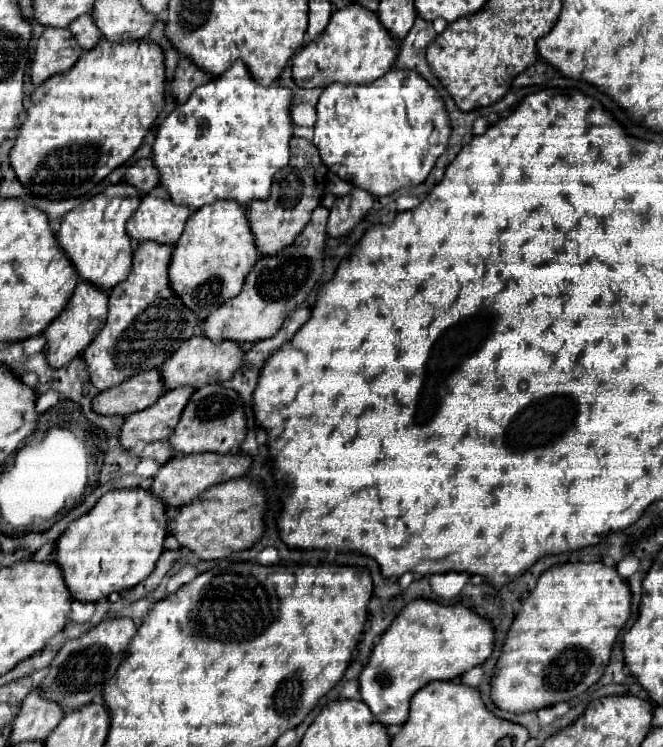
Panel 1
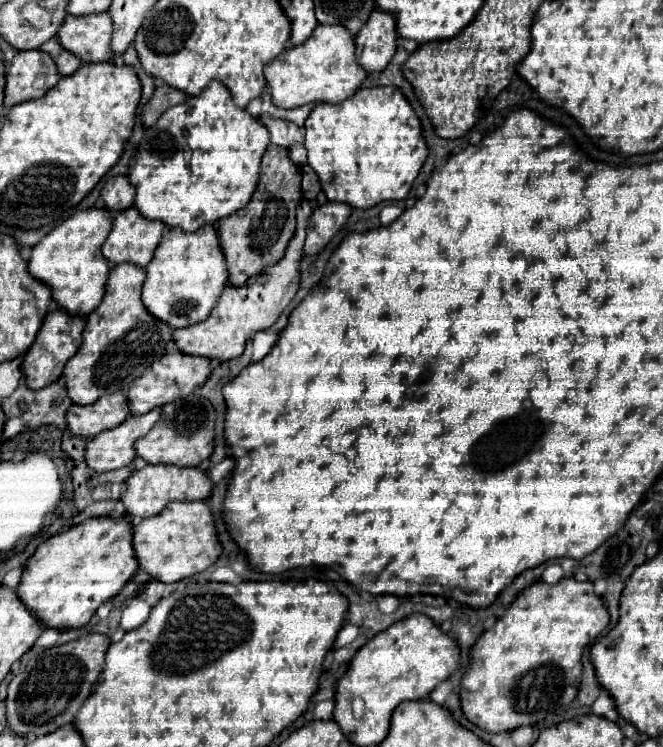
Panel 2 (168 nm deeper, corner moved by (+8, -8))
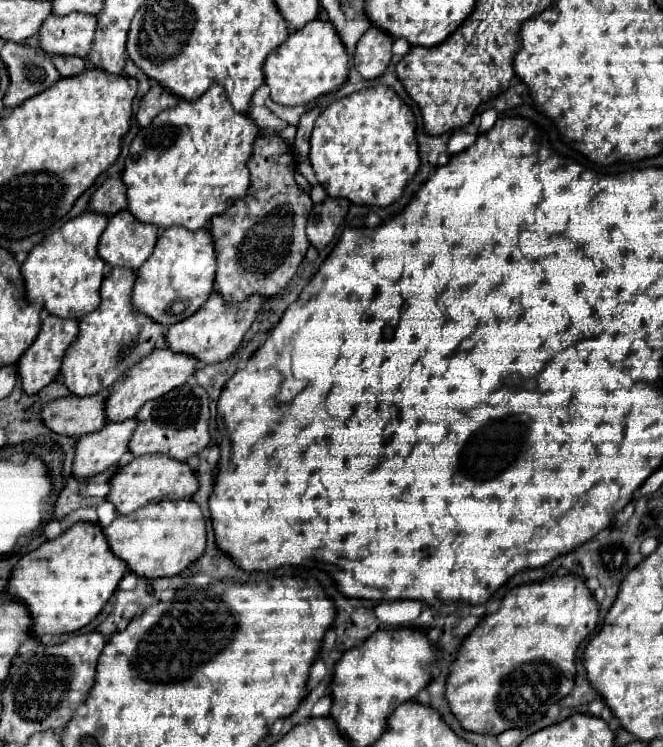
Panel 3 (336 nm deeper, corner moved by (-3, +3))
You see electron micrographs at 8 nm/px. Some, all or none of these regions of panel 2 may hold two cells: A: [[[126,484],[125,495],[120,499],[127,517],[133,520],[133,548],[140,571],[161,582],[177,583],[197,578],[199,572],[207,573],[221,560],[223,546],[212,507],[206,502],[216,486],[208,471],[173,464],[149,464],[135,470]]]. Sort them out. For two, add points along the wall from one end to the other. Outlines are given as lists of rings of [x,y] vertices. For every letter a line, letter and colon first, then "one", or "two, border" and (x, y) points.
A: two, border (206, 500), (174, 500), (169, 502), (155, 515), (133, 520)

